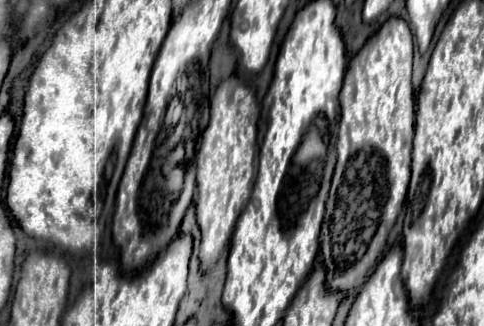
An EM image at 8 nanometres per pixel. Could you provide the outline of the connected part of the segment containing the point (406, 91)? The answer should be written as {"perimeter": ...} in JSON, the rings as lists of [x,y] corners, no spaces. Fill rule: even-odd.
{"perimeter":[[[399,17],[387,19],[379,31],[365,41],[359,53],[349,61],[343,89],[339,95],[341,121],[337,133],[337,165],[331,181],[329,199],[325,203],[325,221],[321,225],[321,257],[327,269],[327,287],[331,291],[359,289],[367,271],[377,263],[387,233],[391,231],[411,177],[411,139],[415,125],[415,95],[411,85],[413,65],[413,35],[407,23]]]}

